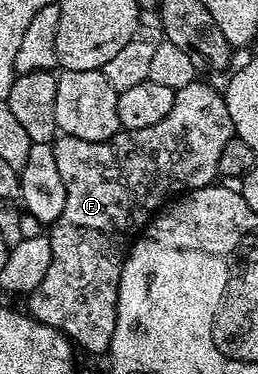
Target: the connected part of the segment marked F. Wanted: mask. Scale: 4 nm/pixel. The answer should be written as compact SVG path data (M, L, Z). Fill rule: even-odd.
M194 82L176 89L173 109L159 122L155 122L155 126L147 126L143 130L131 130L130 132L122 130L117 132L111 139L104 140L103 142L83 142L83 138L75 138L74 136L66 136L64 134L58 135L52 141L53 149L55 150L55 163L59 166L59 175L63 177L63 186L67 190L67 202L63 202L63 214L59 214L57 221L48 229L47 235L51 242L51 254L53 255L51 266L47 268L47 274L43 274L43 282L39 282L39 286L35 286L35 290L28 293L29 308L27 307L27 312L34 320L43 322L52 328L58 328L64 336L69 337L70 341L80 351L82 348L85 352L108 353L111 344L111 334L115 330L117 291L119 290L121 271L133 241L137 239L145 225L153 219L156 213L161 211L166 201L174 194L184 194L186 192L194 192L197 188L206 188L208 184L214 183L218 179L219 153L223 151L223 146L227 146L227 142L235 133L233 131L233 123L231 122L231 114L227 114L227 102L224 95L218 89L216 92L211 85L201 83Z

